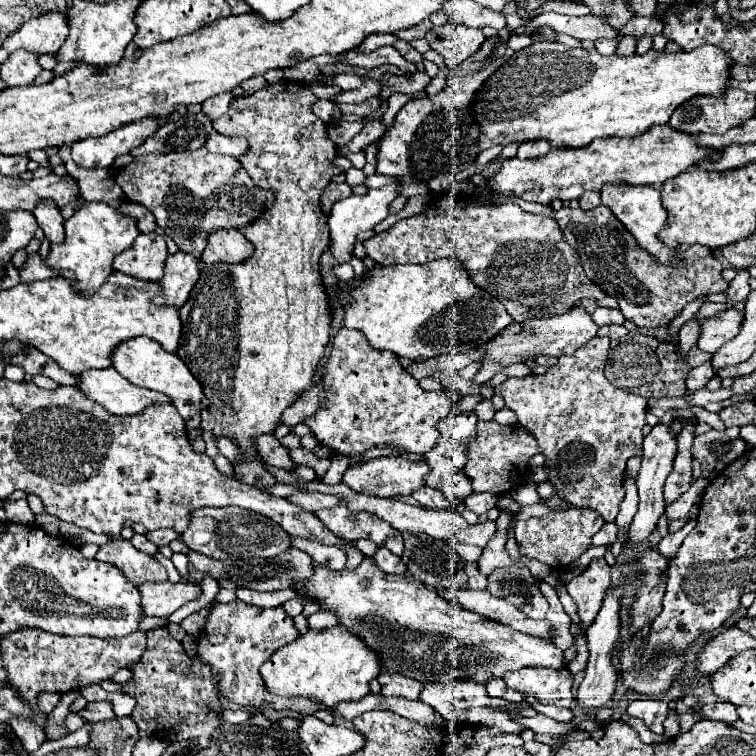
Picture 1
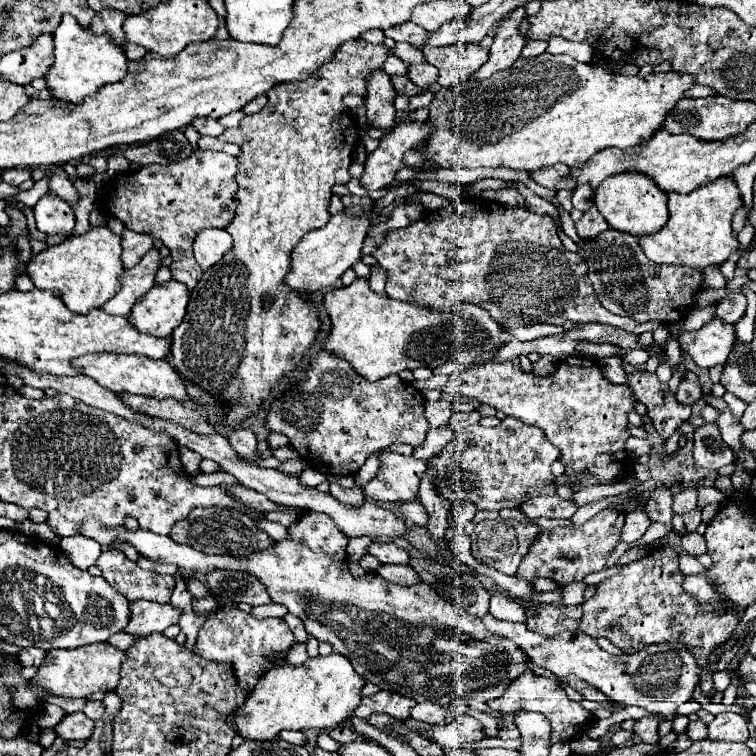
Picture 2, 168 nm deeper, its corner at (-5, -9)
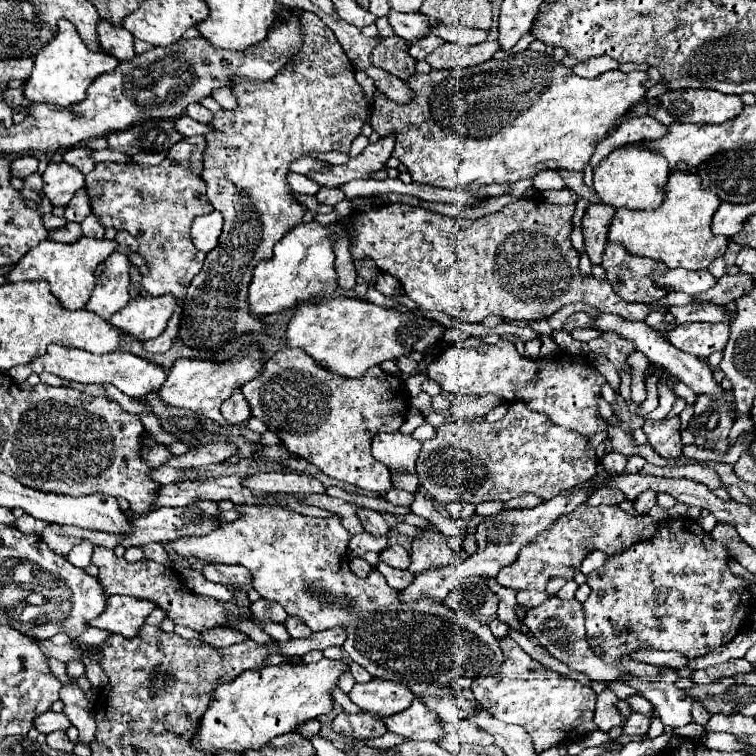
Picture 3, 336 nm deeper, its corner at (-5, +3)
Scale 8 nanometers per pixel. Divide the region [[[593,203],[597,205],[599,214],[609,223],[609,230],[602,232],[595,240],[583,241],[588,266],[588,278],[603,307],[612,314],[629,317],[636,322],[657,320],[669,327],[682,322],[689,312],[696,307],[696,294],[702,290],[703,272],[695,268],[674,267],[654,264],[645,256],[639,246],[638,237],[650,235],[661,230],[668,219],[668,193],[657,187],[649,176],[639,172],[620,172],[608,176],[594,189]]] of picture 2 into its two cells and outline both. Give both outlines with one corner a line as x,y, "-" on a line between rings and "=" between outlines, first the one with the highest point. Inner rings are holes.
620,172
608,176
594,189
593,203
609,226
633,236
645,236
661,230
668,219
668,193
657,187
649,176
639,172
=
609,228
597,236
595,240
583,241
583,249
586,254
588,266
588,278
592,288
596,292
598,300
603,307
612,314
622,317
629,317
636,322
646,320
657,320
669,327
676,322
682,322
687,318
689,312
696,307
696,294
702,290
703,272
695,268
674,267
654,264
645,256
639,246
638,237

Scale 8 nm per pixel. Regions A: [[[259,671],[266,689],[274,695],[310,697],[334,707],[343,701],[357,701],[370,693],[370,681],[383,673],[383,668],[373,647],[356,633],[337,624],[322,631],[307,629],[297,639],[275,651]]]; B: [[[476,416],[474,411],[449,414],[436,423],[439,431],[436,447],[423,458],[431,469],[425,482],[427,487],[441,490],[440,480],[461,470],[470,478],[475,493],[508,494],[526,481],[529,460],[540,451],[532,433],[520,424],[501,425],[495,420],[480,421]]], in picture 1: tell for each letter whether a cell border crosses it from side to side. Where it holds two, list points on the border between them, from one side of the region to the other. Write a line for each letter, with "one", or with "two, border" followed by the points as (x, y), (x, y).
A: one
B: two, border (479, 420), (475, 427), (475, 437), (466, 447), (467, 459), (462, 467), (463, 469)

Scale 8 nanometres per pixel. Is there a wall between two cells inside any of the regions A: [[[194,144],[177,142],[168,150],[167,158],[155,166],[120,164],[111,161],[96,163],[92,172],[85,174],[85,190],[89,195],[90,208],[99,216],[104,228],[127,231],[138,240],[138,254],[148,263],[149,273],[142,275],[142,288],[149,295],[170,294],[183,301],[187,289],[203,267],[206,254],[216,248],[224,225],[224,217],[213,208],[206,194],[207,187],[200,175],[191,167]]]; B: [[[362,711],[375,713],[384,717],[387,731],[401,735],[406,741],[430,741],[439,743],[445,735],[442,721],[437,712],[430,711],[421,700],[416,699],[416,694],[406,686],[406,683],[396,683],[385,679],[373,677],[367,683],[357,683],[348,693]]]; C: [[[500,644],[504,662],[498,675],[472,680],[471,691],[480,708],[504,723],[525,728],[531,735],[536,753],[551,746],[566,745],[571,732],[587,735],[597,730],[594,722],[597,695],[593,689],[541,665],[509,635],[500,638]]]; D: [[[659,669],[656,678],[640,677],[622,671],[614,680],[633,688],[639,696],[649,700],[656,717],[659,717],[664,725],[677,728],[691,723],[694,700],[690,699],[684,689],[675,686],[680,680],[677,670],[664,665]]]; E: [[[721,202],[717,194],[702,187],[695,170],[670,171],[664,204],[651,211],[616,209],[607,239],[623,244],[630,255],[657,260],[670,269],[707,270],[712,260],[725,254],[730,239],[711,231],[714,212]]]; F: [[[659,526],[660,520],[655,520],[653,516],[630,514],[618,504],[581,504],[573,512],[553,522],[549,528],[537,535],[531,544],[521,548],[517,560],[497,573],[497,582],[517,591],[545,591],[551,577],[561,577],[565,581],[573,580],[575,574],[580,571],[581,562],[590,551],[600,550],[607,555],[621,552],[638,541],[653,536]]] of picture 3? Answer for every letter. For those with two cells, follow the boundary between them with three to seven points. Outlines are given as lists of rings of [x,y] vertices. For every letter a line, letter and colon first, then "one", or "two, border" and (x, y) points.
A: two, border (214, 209), (208, 213), (197, 215), (190, 225), (189, 235), (191, 242), (205, 254)
B: two, border (415, 699), (403, 711), (398, 711), (384, 717)
C: one
D: one
E: one
F: one

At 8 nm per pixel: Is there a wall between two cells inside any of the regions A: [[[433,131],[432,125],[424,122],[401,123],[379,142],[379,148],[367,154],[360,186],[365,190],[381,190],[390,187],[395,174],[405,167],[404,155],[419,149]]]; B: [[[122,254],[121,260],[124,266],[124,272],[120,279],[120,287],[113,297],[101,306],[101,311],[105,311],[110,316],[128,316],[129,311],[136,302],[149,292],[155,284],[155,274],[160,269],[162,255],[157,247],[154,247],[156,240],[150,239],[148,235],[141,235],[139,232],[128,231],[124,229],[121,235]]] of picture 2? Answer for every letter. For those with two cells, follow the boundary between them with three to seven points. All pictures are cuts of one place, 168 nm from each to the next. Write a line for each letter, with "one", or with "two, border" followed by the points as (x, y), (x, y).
A: one
B: two, border (153, 246), (136, 264), (124, 269)

